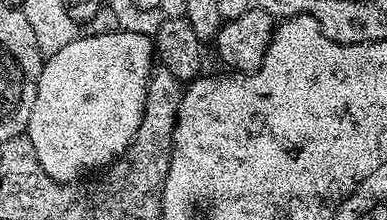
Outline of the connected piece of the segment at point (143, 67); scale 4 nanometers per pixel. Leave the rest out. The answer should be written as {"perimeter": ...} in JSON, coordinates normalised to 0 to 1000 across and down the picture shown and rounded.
{"perimeter":[[[315,136],[214,155],[196,186],[165,205],[155,241],[127,255],[111,282],[93,459],[83,477],[83,532],[65,609],[83,641],[83,677],[93,677],[93,714],[114,786],[124,786],[124,805],[145,823],[189,832],[225,786],[282,759],[331,677],[331,659],[351,623],[351,586],[362,586],[377,391],[403,286],[398,186],[367,141]]]}

